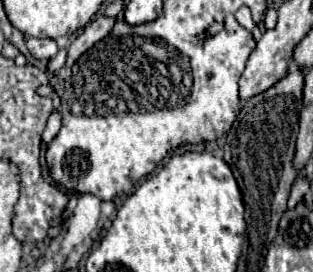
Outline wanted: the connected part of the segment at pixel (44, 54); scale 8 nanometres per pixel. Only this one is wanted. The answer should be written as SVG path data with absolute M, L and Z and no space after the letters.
M28 37L26 39L26 47L32 53L34 59L50 59L58 53L58 45L54 39L36 39L36 37Z

